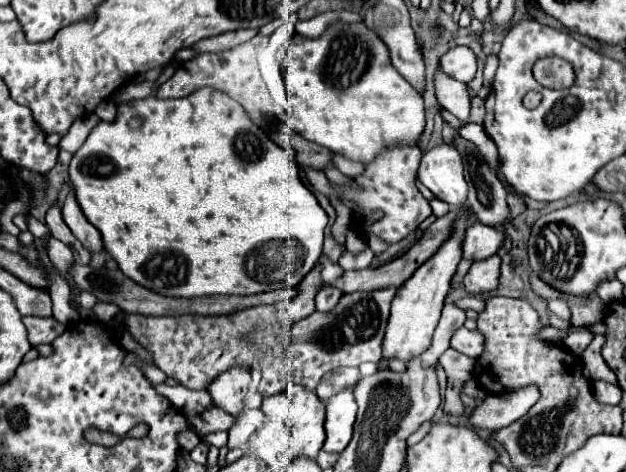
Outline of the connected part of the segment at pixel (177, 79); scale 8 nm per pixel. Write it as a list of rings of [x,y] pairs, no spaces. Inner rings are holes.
[[[279,27],[275,28],[270,35],[265,35],[263,30],[259,29],[253,40],[249,40],[237,48],[217,52],[217,54],[199,54],[199,56],[183,62],[177,68],[177,72],[157,90],[157,98],[183,98],[203,86],[221,90],[227,96],[231,96],[233,100],[237,100],[245,108],[247,116],[251,116],[251,122],[257,124],[275,144],[279,144],[281,148],[287,148],[289,152],[295,150],[295,158],[301,166],[313,166],[317,170],[323,170],[327,164],[333,166],[333,162],[329,162],[329,150],[299,136],[289,126],[289,114],[281,106],[275,104],[281,103],[279,101],[286,96],[279,65],[274,60],[276,48],[282,45],[277,44],[278,36]]]

